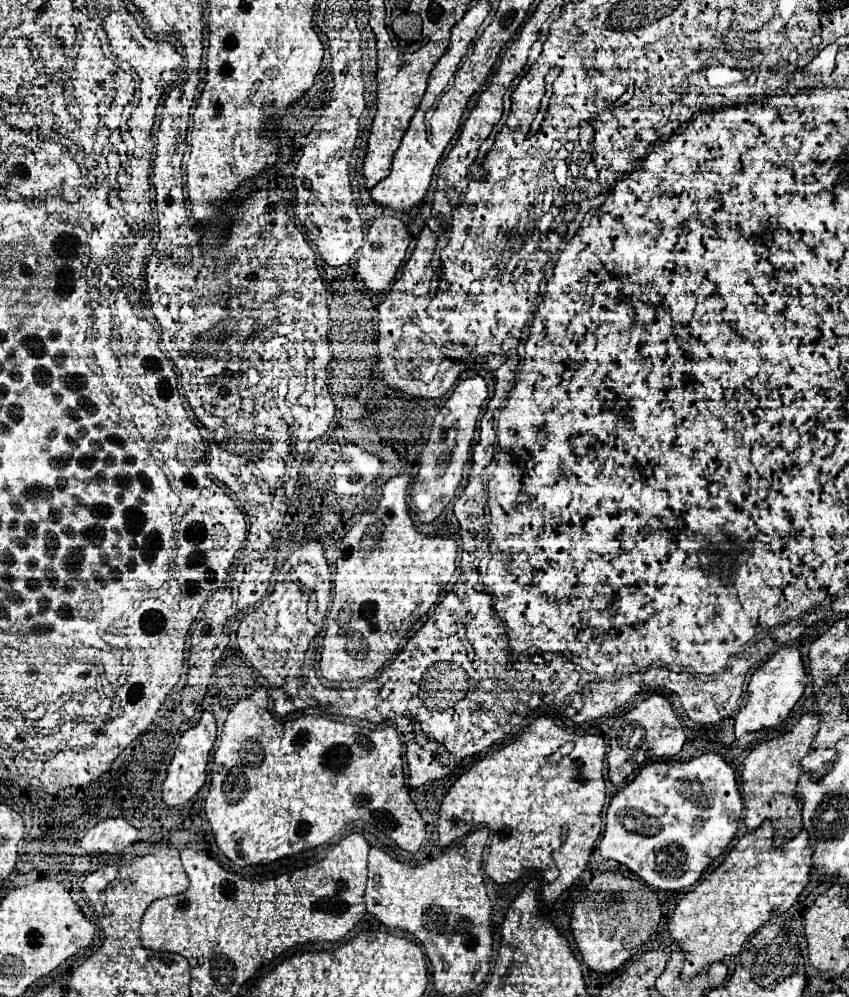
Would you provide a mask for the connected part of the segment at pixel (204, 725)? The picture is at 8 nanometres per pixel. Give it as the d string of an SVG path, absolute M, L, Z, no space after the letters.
M204 712L200 722L182 734L180 738L180 744L174 752L174 758L168 766L168 776L162 784L162 798L164 802L170 806L170 808L176 808L176 806L182 806L186 804L206 782L206 764L208 764L208 754L214 746L214 740L216 740L216 722L214 722L214 716L210 712Z

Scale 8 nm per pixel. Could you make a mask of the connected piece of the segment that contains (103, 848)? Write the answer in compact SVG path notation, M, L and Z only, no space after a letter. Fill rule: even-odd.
M108 818L98 822L80 842L84 854L120 854L136 842L138 830L122 818Z

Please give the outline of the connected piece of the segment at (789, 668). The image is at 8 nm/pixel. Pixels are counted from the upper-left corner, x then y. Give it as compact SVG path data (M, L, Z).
M780 648L764 666L760 666L748 684L748 698L744 708L740 708L736 722L734 722L734 734L740 738L746 732L758 732L762 728L774 728L778 726L792 706L798 702L806 688L806 670L802 664L802 656L798 648Z

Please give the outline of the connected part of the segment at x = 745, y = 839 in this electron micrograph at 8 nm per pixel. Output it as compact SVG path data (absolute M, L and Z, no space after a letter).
M770 822L744 834L726 854L724 864L688 892L674 910L670 936L688 956L682 978L686 980L708 964L736 956L750 934L768 920L784 914L796 902L804 886L810 882L810 870L812 846L808 844L808 832L802 830L782 846L774 846Z

